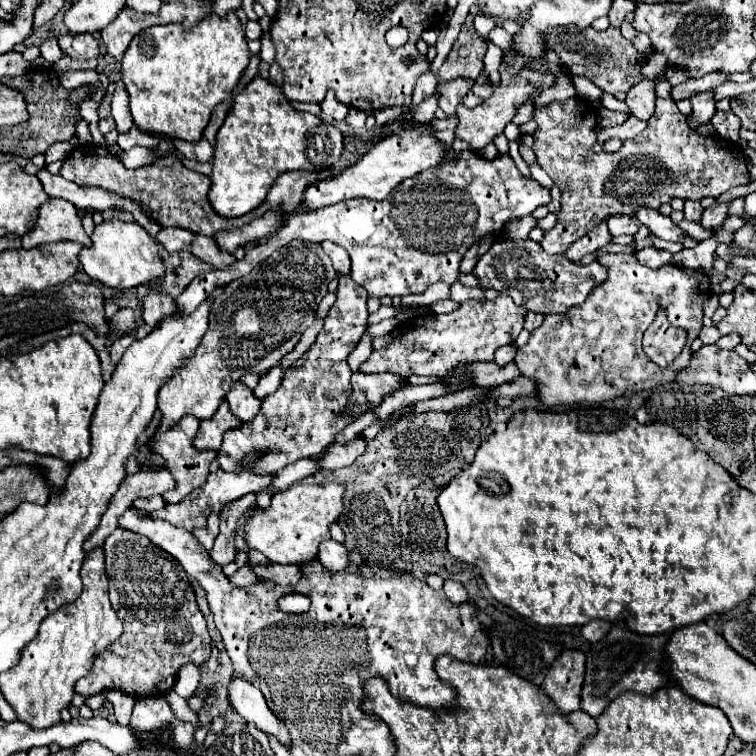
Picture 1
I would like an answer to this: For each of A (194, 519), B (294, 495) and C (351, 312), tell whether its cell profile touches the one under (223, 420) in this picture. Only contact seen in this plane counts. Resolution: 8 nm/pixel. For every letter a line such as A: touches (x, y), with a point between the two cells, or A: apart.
A: apart
B: apart
C: touches (225, 433)

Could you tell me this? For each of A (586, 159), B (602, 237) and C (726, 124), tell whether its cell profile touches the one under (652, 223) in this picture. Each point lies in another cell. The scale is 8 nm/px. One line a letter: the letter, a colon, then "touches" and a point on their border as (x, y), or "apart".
A: touches (646, 207)
B: apart
C: apart

